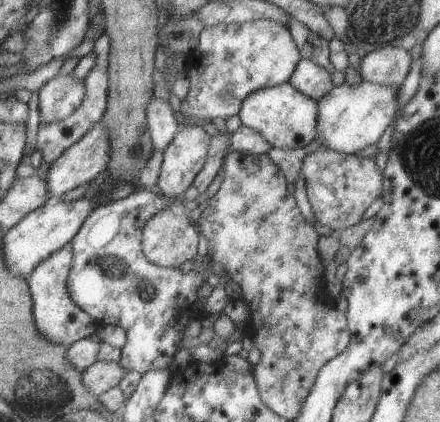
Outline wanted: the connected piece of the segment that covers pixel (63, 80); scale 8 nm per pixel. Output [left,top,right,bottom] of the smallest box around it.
[38,73,87,123]

